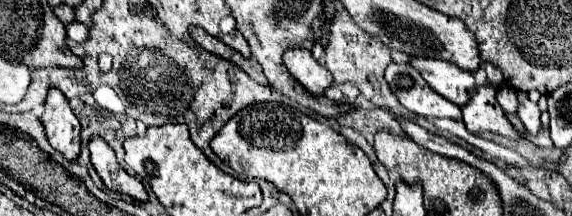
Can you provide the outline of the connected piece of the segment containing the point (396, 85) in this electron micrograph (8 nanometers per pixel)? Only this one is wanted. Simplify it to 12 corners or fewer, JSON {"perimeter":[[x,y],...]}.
{"perimeter":[[390,63],[386,81],[398,101],[426,119],[462,119],[412,65]]}

